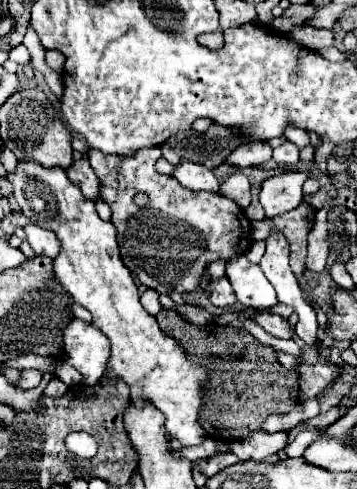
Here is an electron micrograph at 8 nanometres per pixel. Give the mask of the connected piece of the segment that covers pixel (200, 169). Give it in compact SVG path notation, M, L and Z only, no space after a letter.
M180 160L180 166L174 168L172 176L188 190L208 190L208 192L218 192L220 184L216 180L216 176L200 164L188 162L188 160Z

